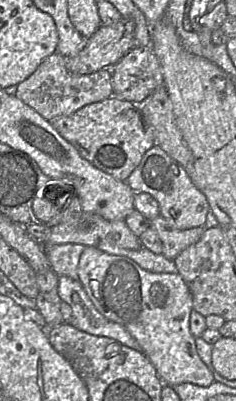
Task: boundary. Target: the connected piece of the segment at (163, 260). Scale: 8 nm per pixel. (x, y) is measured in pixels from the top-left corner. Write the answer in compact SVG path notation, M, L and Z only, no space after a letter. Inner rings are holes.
M100 242L97 246L101 251L111 254L125 256L136 262L145 270L155 273L176 273L177 268L173 260L166 258L163 254L155 254L141 247L139 249L125 249L108 242Z

